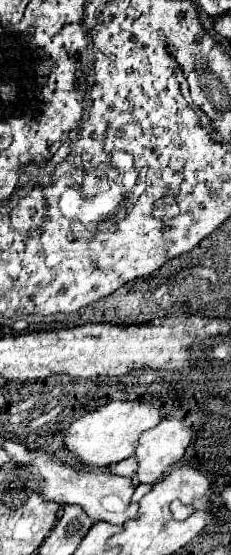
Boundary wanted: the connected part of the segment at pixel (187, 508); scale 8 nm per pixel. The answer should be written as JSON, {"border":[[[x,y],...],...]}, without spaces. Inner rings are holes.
{"border":[[[172,501],[170,511],[172,511],[172,517],[176,521],[184,521],[184,519],[188,519],[194,513],[194,507],[192,505],[184,505],[182,501]]]}

